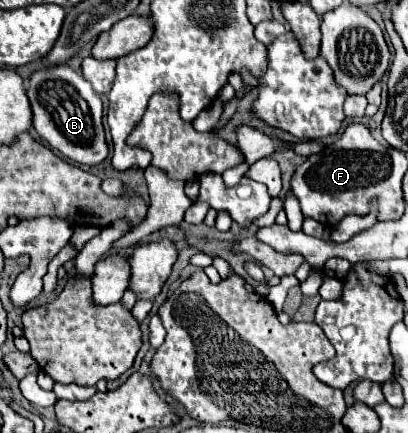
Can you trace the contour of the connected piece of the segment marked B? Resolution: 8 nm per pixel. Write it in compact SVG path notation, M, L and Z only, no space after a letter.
M65 64L37 70L29 78L27 98L33 112L33 128L51 148L59 150L69 160L87 166L99 164L107 158L109 150L101 124L101 98L79 72Z

